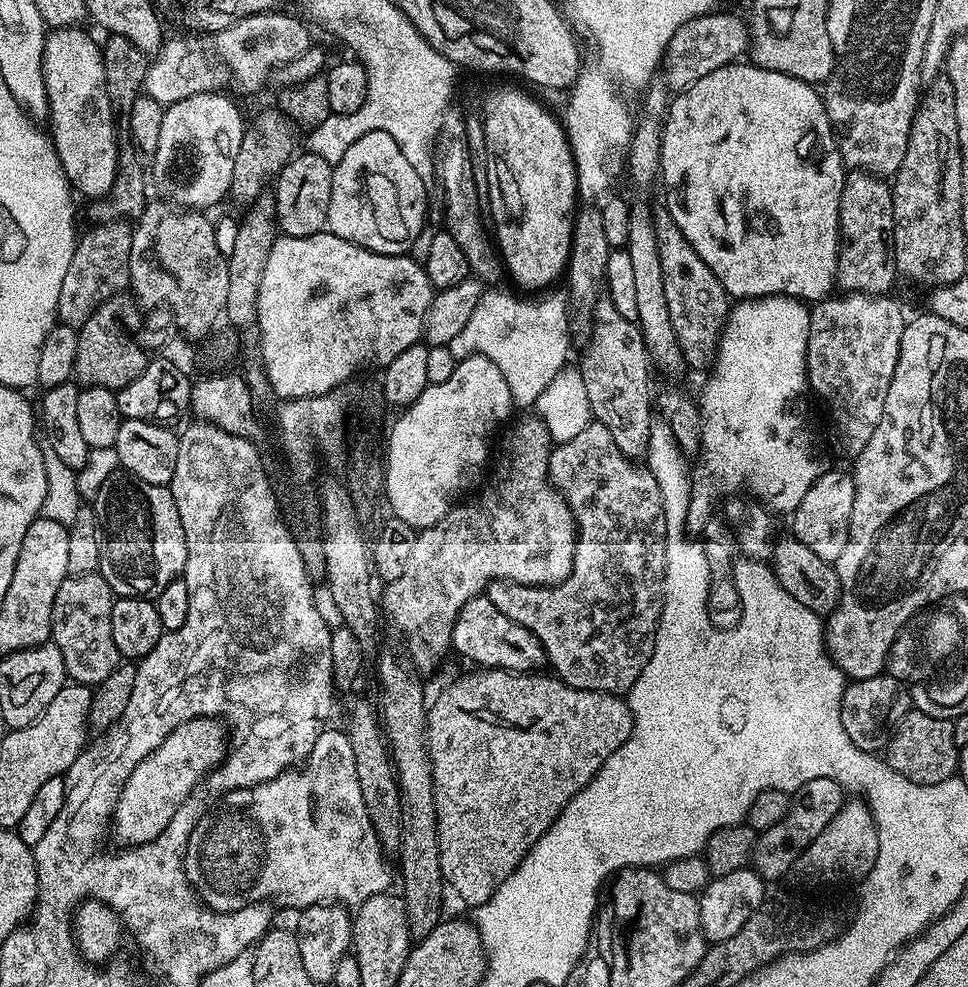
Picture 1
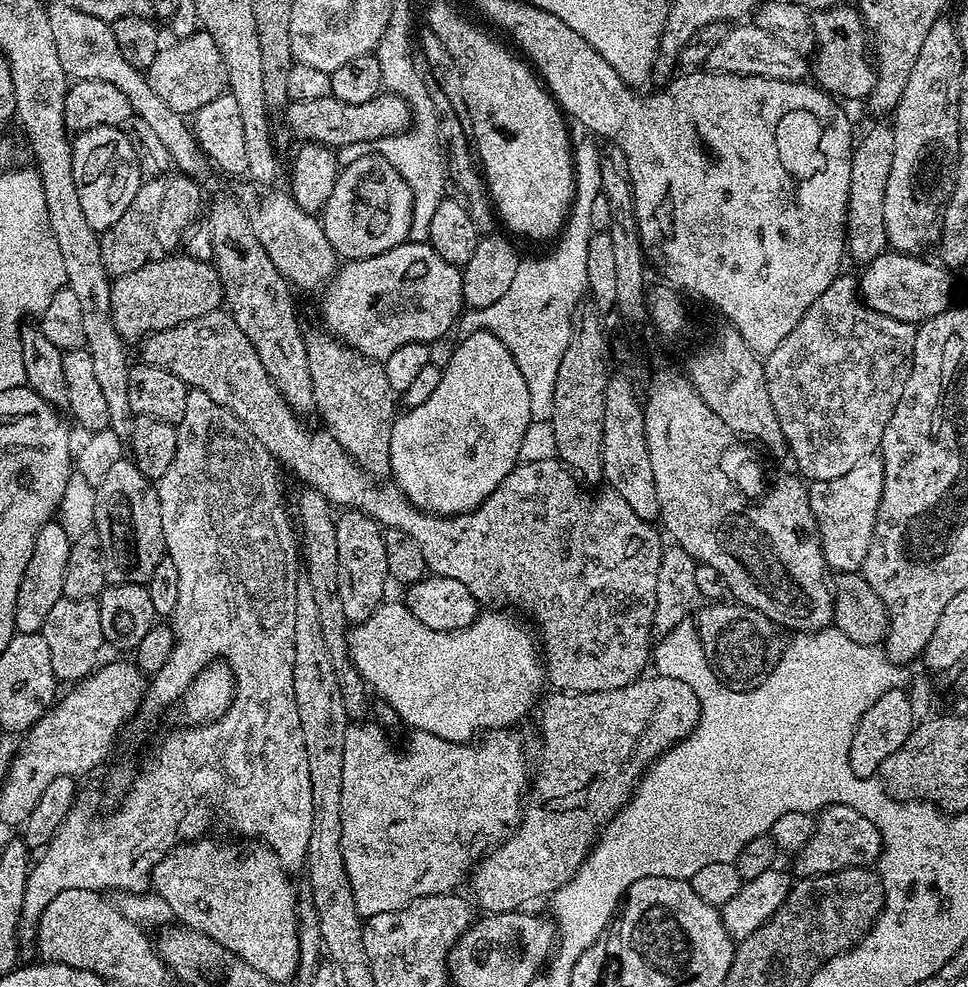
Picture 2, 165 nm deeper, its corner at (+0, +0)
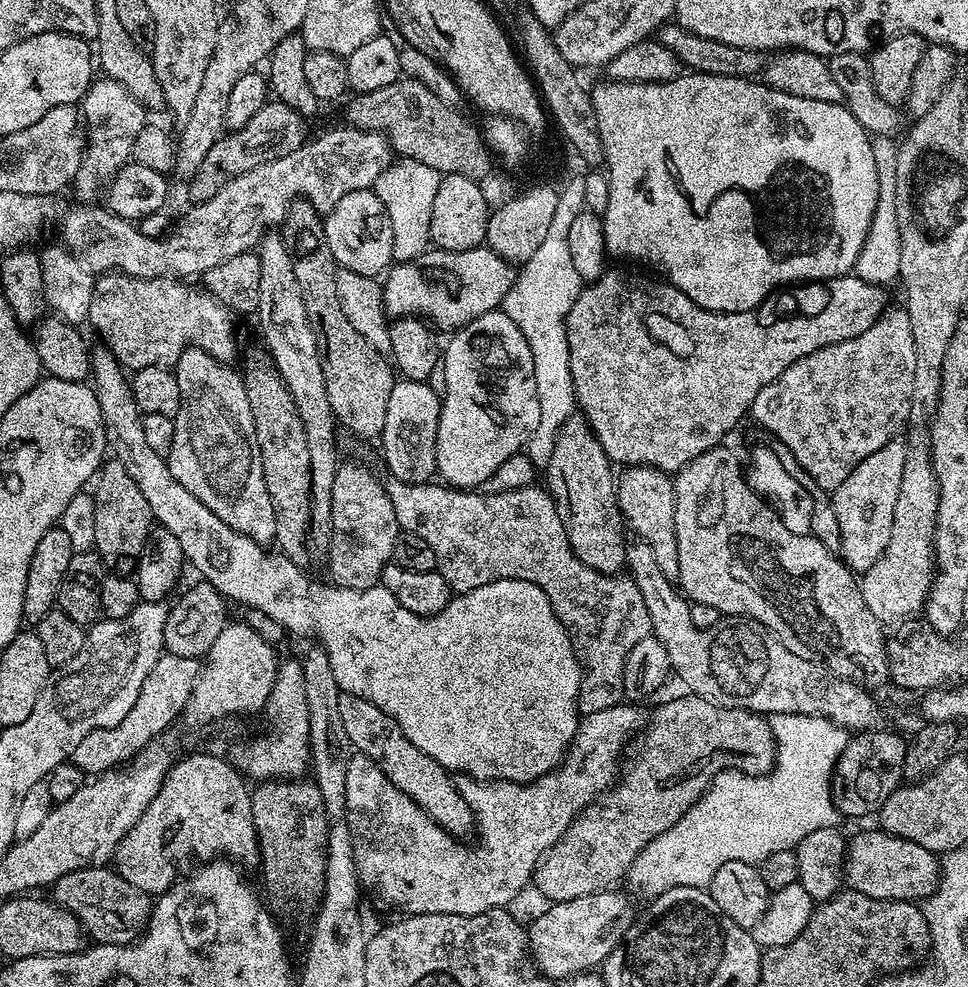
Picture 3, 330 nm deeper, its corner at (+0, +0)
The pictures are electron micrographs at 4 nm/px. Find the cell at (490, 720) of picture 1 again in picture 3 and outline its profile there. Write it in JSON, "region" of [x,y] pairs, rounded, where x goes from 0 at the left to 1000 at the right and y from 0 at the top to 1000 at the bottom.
{"region":[[[706,703],[699,709],[690,709],[687,713],[679,715],[675,721],[668,726],[667,733],[660,743],[661,751],[657,754],[657,771],[653,775],[648,775],[647,781],[644,783],[643,789],[631,800],[623,803],[619,809],[606,815],[593,829],[593,833],[581,845],[581,849],[567,863],[562,864],[562,868],[558,871],[552,884],[552,900],[563,908],[563,913],[573,914],[576,912],[592,912],[593,910],[601,910],[605,906],[614,906],[622,904],[633,899],[635,892],[644,893],[649,887],[649,879],[655,873],[655,869],[659,869],[659,865],[669,854],[676,849],[680,849],[680,845],[684,845],[688,841],[692,841],[692,837],[696,837],[696,833],[700,833],[700,829],[705,829],[705,825],[709,825],[709,821],[713,821],[713,817],[717,817],[717,813],[721,813],[721,809],[728,802],[736,793],[736,789],[744,782],[759,780],[762,782],[771,782],[774,784],[792,784],[796,782],[799,774],[802,773],[802,749],[798,743],[798,735],[786,722],[773,721],[770,717],[751,717],[750,715],[742,715],[738,711],[727,709],[723,705],[714,703]]]}

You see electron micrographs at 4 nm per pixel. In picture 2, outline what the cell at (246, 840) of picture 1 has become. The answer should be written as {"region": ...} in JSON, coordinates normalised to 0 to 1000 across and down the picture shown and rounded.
{"region":[[[380,732],[361,737],[356,744],[353,764],[353,804],[352,804],[352,863],[356,871],[357,886],[365,900],[366,914],[373,930],[386,926],[399,926],[403,922],[415,922],[424,914],[441,908],[457,908],[466,905],[475,895],[485,891],[494,872],[501,866],[505,857],[511,857],[525,850],[537,836],[537,828],[543,818],[543,799],[548,794],[548,778],[541,771],[541,762],[533,754],[500,754],[497,758],[487,758],[487,753],[467,754],[443,742],[425,743],[426,751],[421,762],[408,762],[405,754],[397,746],[392,746]]]}

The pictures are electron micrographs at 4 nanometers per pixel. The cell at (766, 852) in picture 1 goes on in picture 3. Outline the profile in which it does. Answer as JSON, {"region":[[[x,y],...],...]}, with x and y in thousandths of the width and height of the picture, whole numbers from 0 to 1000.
{"region":[[[912,841],[888,843],[877,850],[872,865],[872,886],[877,901],[899,906],[908,912],[954,913],[966,904],[971,895],[971,876],[968,864],[948,857],[936,849],[920,847]]]}

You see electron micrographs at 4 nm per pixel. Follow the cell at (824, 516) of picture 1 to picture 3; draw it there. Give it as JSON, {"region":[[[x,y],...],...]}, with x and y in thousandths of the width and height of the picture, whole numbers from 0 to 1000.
{"region":[[[927,444],[915,448],[911,456],[903,456],[899,464],[886,468],[874,484],[858,499],[862,513],[862,525],[866,527],[868,542],[867,562],[881,581],[892,582],[911,565],[911,557],[915,557],[915,549],[919,549],[919,541],[924,537],[924,513],[928,513],[928,496],[932,496],[932,476],[936,476],[936,460],[938,450]]]}

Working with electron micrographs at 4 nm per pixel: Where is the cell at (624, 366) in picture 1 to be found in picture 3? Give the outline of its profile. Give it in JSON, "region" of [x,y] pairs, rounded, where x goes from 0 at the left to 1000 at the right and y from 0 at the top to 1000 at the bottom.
{"region":[[[649,472],[639,479],[636,487],[636,508],[640,520],[645,522],[648,534],[658,539],[660,546],[676,557],[676,565],[680,568],[680,578],[690,589],[702,587],[700,578],[700,545],[696,537],[696,517],[698,502],[694,495],[695,487],[691,479],[681,478],[668,472]]]}

